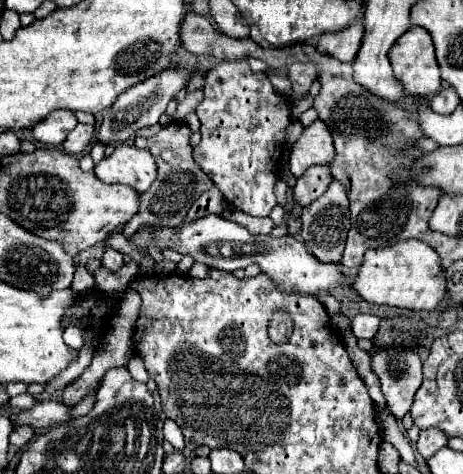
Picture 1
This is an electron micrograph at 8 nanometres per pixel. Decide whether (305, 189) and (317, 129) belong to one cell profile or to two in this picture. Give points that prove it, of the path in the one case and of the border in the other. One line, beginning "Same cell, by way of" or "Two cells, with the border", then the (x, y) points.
Two cells, with the border (297, 178), (301, 177), (301, 175), (303, 175), (303, 173), (305, 173), (305, 171), (309, 167), (317, 165), (330, 166)

